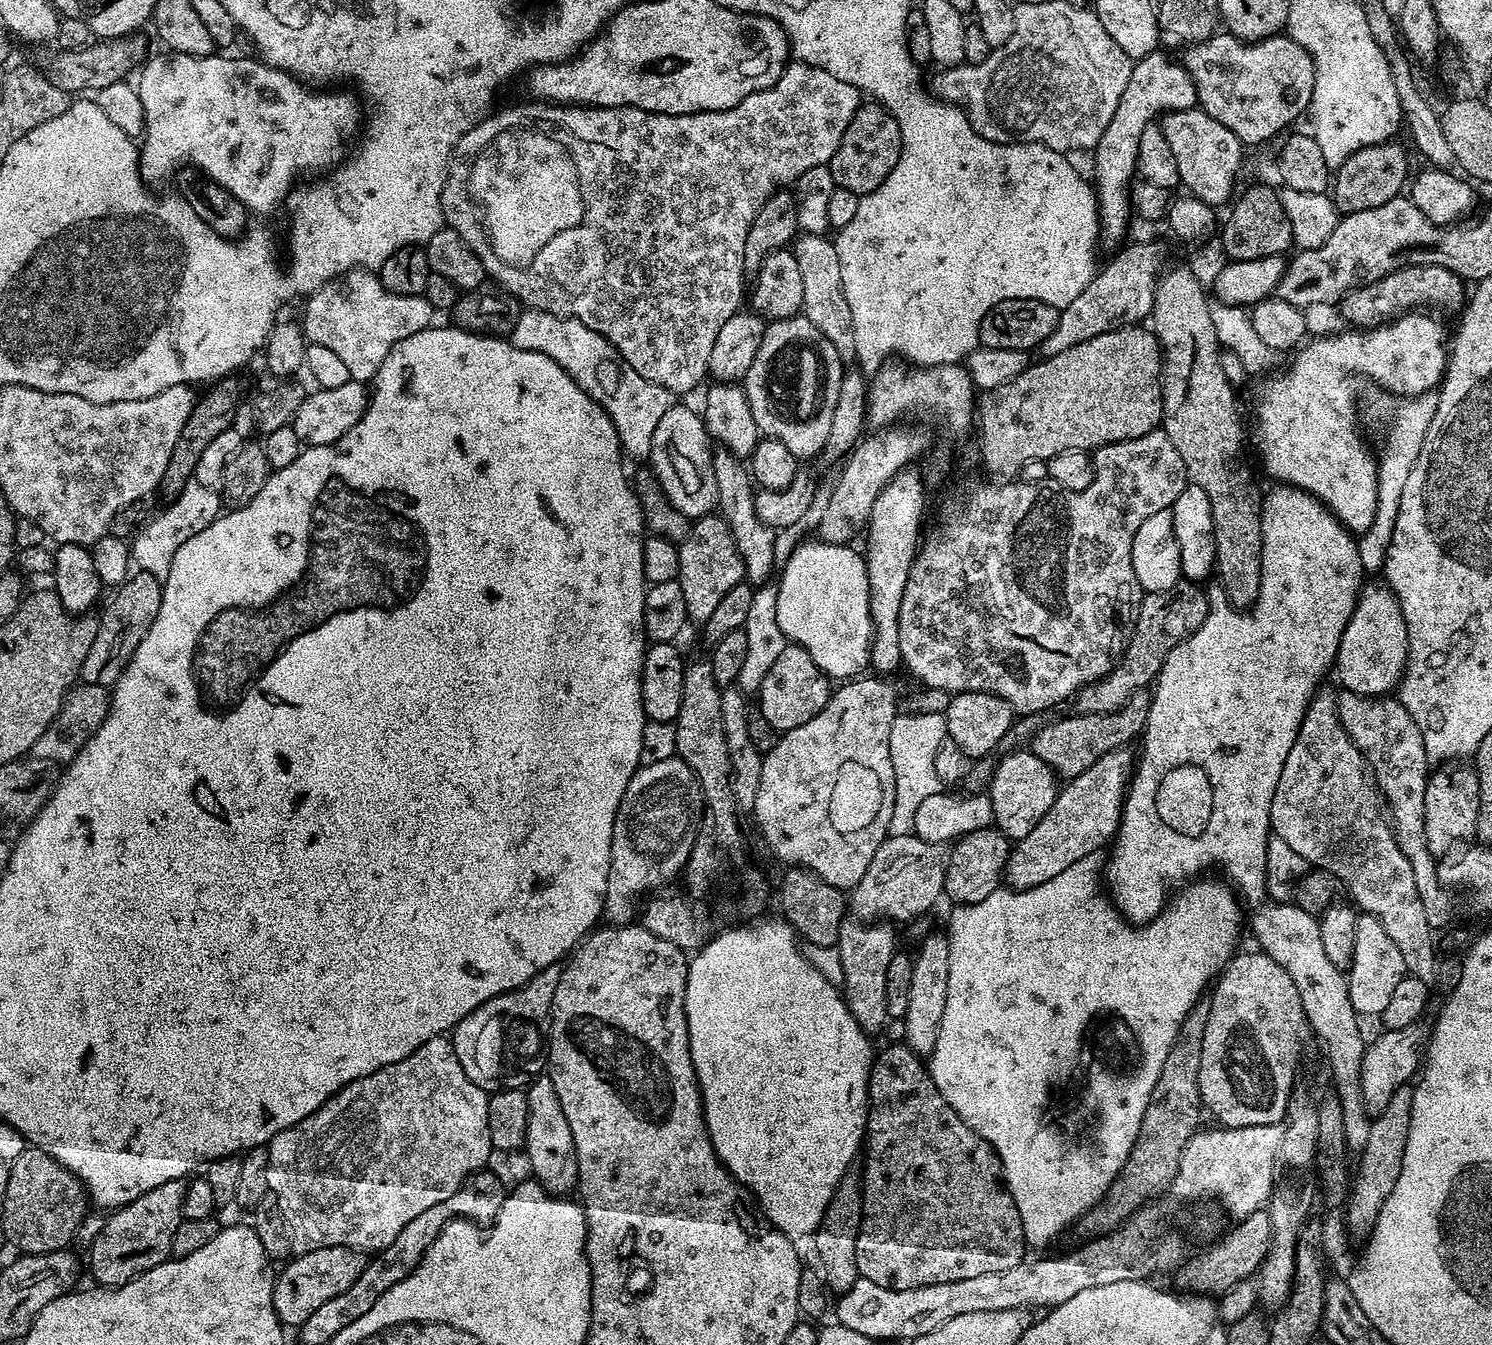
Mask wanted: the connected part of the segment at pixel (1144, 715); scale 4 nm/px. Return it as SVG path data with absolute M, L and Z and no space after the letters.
M1141 690L1134 692L1128 701L1122 707L1112 713L1090 713L1088 715L1071 714L1065 720L1056 720L1053 724L1045 723L1035 732L1030 740L1030 751L1038 758L1042 758L1042 762L1046 762L1046 766L1050 766L1052 771L1060 778L1071 778L1082 774L1090 766L1094 766L1094 762L1098 762L1098 758L1102 758L1102 754L1106 754L1115 748L1123 748L1131 745L1132 739L1139 737L1143 733L1146 722L1148 721L1148 711L1152 705L1151 695L1147 691Z

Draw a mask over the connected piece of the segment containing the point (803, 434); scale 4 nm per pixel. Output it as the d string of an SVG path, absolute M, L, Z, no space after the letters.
M802 314L785 320L773 320L765 327L762 346L758 346L758 354L754 354L754 362L744 375L742 387L750 402L750 414L754 414L754 422L758 430L769 440L784 443L790 454L797 458L816 456L826 449L826 438L830 438L830 421L834 419L834 406L838 402L838 390L842 386L842 378L846 371L845 361L840 359L838 350L830 346L830 338L814 326Z

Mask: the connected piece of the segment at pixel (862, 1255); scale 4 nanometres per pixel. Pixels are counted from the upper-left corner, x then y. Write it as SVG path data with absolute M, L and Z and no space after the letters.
M907 1043L892 1044L875 1053L872 1061L872 1072L868 1076L868 1122L866 1139L862 1144L862 1183L864 1185L864 1217L860 1223L856 1261L860 1276L876 1285L890 1290L910 1290L918 1286L930 1286L938 1282L962 1282L962 1278L975 1278L981 1274L994 1274L994 1270L1010 1270L1014 1266L1025 1263L1026 1245L1022 1218L1018 1214L1018 1200L1008 1191L1004 1182L1004 1167L991 1146L976 1133L957 1114L950 1102L942 1098L938 1086L934 1086L934 1078L928 1070L928 1065L917 1056Z

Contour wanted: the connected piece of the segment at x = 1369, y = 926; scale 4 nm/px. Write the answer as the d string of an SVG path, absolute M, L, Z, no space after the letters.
M1364 914L1357 919L1352 962L1346 975L1350 1002L1361 1017L1379 1017L1380 1012L1386 1010L1390 998L1394 995L1394 986L1398 986L1396 976L1404 979L1406 975L1400 970L1402 954L1398 950L1398 946L1392 948L1393 945L1394 942L1390 942L1390 934L1386 934L1386 930L1382 926L1382 922L1378 922L1378 918Z

